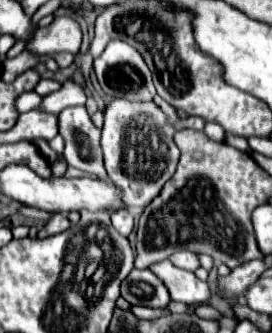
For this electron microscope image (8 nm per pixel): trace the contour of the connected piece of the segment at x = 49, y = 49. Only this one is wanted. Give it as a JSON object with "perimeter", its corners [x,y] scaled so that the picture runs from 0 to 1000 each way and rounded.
{"perimeter":[[[221,48],[169,84],[132,84],[118,120],[96,132],[96,150],[118,168],[184,168],[221,156],[279,162],[301,126],[301,90],[279,60]]]}

